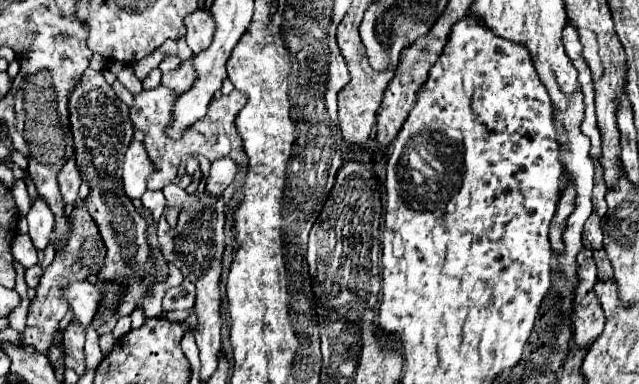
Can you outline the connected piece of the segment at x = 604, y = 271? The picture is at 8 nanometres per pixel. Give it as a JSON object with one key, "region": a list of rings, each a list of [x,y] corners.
{"region":[[[595,250],[593,257],[597,266],[597,280],[603,280],[603,282],[611,280],[611,278],[613,278],[613,269],[605,250]]]}

